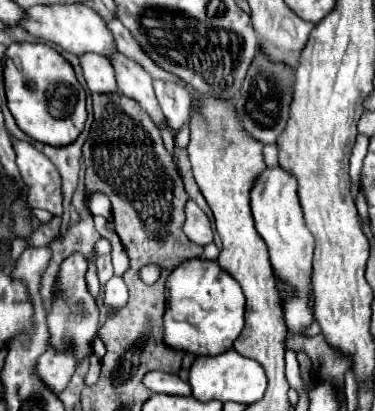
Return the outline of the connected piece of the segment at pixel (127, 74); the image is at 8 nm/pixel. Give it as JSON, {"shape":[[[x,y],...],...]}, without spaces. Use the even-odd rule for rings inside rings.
{"shape":[[[116,54],[112,58],[112,66],[116,70],[116,82],[118,82],[120,92],[136,100],[148,112],[148,116],[154,120],[158,128],[166,128],[172,132],[172,128],[168,128],[168,122],[164,120],[160,112],[160,106],[156,104],[156,96],[152,90],[152,78],[134,60],[122,54]]]}

